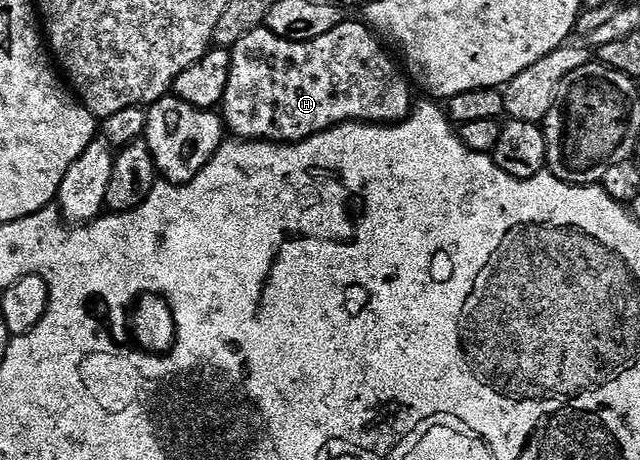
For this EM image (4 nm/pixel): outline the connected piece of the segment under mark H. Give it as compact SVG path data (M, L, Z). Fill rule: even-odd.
M362 22L338 24L329 34L309 42L277 38L264 26L245 34L230 54L229 86L225 86L221 115L226 131L241 140L300 144L339 124L397 124L413 111L412 81Z

